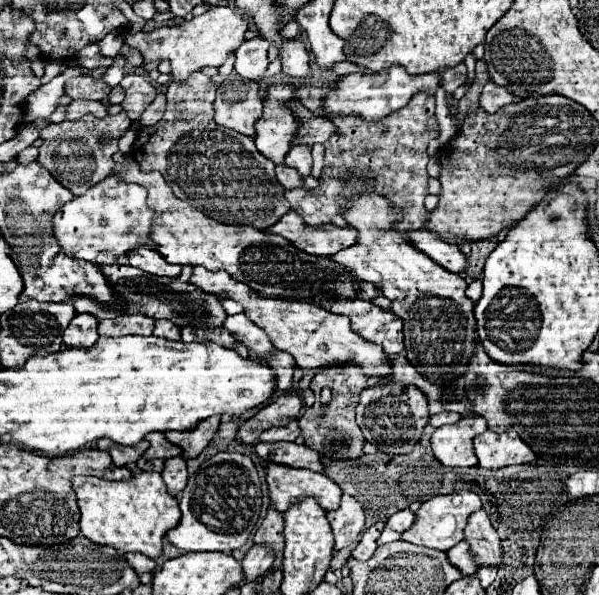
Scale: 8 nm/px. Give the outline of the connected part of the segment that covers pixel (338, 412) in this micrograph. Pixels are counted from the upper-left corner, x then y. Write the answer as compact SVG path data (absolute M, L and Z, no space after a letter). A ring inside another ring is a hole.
M318 369L318 375L308 375L310 379L310 389L316 395L316 405L306 409L306 411L316 411L314 415L308 415L302 423L304 431L302 437L306 439L306 447L314 449L318 455L324 455L332 461L340 461L340 459L360 459L364 455L362 447L364 447L364 435L360 431L360 427L356 425L354 419L354 409L358 405L358 395L360 391L366 387L368 377L364 377L364 373L360 373L360 369ZM322 387L330 387L332 389L332 403L328 407L320 407L318 399L320 399L320 391ZM326 411L326 417L320 417L320 413ZM310 423L316 423L310 427Z

